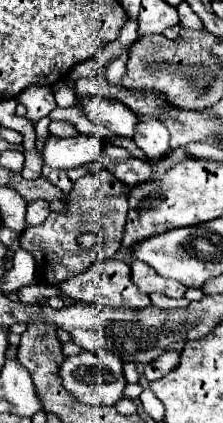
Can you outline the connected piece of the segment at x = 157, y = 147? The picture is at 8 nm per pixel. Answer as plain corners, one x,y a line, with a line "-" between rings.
149,115
139,117
139,131
135,131
133,141
149,155
149,163
155,165
161,161
161,155
169,149
169,131
167,127

